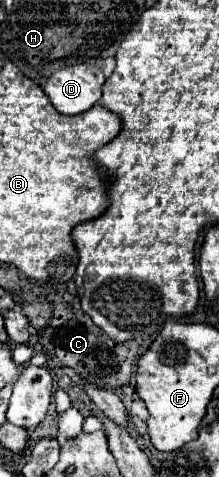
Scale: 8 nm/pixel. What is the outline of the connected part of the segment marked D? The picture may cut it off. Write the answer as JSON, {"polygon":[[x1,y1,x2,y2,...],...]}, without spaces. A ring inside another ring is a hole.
{"polygon":[[82,63,58,69,44,85,50,103,62,115,78,115,94,107,102,97,106,77,100,67]]}

